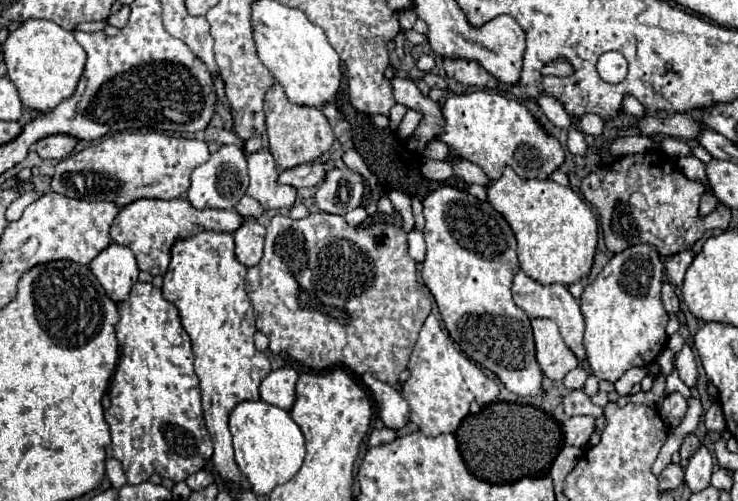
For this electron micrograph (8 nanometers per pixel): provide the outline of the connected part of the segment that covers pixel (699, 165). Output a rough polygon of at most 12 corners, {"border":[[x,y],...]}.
{"border":[[679,156],[677,166],[691,180],[707,184],[705,164],[695,156]]}

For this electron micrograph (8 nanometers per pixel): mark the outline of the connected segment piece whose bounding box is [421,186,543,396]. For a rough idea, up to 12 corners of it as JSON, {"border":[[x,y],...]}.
{"border":[[465,190],[423,200],[423,282],[451,338],[541,394],[507,220]]}

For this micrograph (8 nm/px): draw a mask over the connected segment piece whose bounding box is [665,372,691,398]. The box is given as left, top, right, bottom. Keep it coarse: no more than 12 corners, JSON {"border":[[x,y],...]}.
{"border":[[677,372],[665,380],[667,394],[679,392],[685,398],[691,396],[691,390],[679,380]]}

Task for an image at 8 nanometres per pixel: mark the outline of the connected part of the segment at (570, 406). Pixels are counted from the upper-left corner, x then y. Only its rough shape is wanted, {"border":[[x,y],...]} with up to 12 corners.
{"border":[[573,390],[563,398],[567,416],[602,416],[603,408],[591,398]]}

